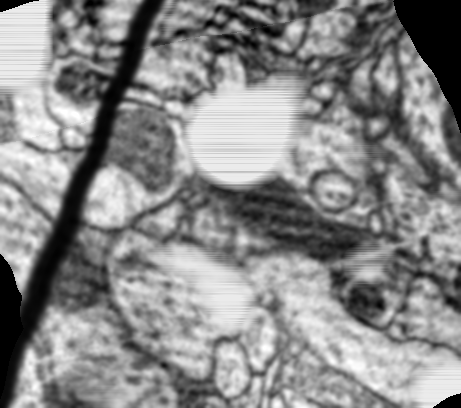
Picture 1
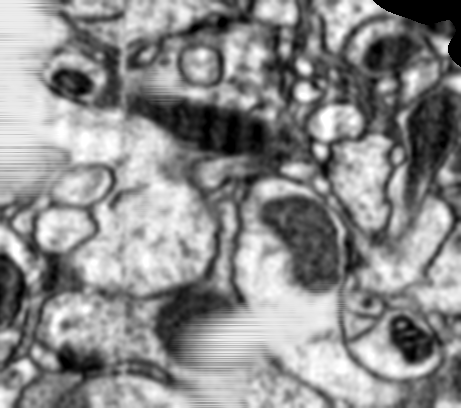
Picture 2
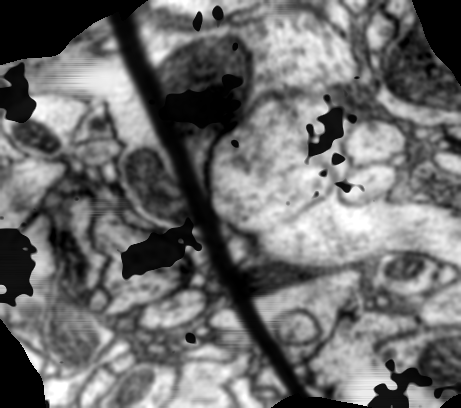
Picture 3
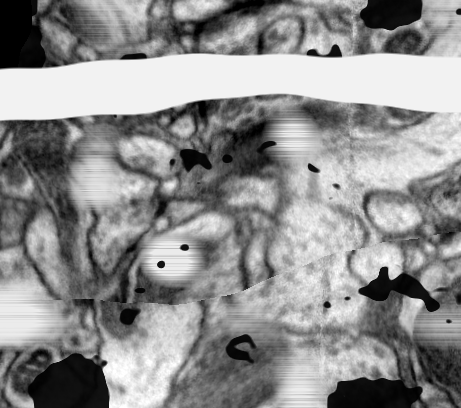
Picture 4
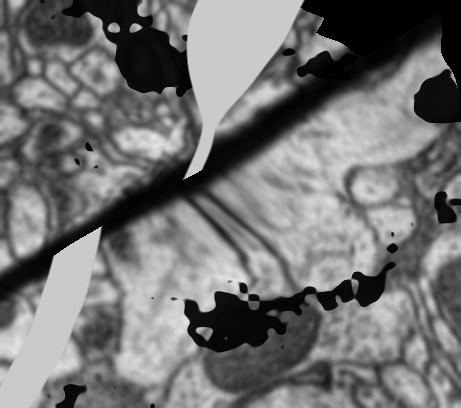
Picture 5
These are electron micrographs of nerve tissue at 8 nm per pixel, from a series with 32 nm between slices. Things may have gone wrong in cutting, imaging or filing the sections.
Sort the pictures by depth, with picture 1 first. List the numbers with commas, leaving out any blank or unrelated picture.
1, 2, 4, 3, 5

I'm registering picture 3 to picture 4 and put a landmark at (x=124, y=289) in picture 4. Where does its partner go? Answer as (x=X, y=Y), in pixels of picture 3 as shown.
(x=123, y=197)

